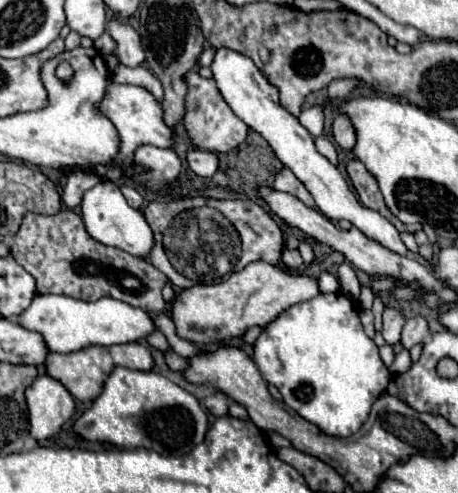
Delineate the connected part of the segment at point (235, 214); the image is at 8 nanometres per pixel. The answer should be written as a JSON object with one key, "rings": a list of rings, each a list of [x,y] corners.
{"rings":[[[211,198],[205,200],[205,204],[217,208],[239,232],[239,238],[241,238],[241,244],[243,244],[243,252],[241,252],[241,258],[239,258],[235,270],[241,270],[249,262],[255,262],[255,260],[265,260],[269,264],[277,264],[279,262],[281,248],[283,248],[283,232],[277,226],[277,222],[259,204],[255,204],[253,200],[211,200]]]}

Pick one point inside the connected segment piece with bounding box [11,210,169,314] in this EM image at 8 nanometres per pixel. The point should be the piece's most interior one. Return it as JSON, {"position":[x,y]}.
{"position":[56,250]}

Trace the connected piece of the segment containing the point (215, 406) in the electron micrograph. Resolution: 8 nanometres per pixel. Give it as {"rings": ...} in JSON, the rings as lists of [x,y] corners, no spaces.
{"rings":[[[215,392],[213,396],[207,396],[207,398],[203,400],[203,404],[205,404],[205,408],[207,408],[215,418],[227,414],[227,398],[225,398],[223,394],[219,394],[219,392]]]}

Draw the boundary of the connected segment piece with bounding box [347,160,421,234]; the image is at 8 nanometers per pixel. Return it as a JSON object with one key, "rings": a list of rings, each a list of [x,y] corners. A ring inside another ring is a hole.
{"rings":[[[351,160],[349,164],[347,164],[347,174],[349,174],[349,178],[351,178],[351,182],[353,182],[353,186],[355,186],[355,190],[357,190],[357,194],[359,194],[359,200],[363,202],[363,206],[367,206],[367,208],[371,208],[371,210],[377,210],[381,216],[385,216],[399,232],[417,232],[417,230],[421,230],[421,224],[403,224],[403,222],[399,222],[391,212],[389,212],[389,208],[385,206],[385,202],[383,202],[383,196],[381,196],[381,190],[379,190],[379,186],[377,186],[377,180],[367,172],[367,168],[363,166],[363,162],[359,162],[359,160]]]}

